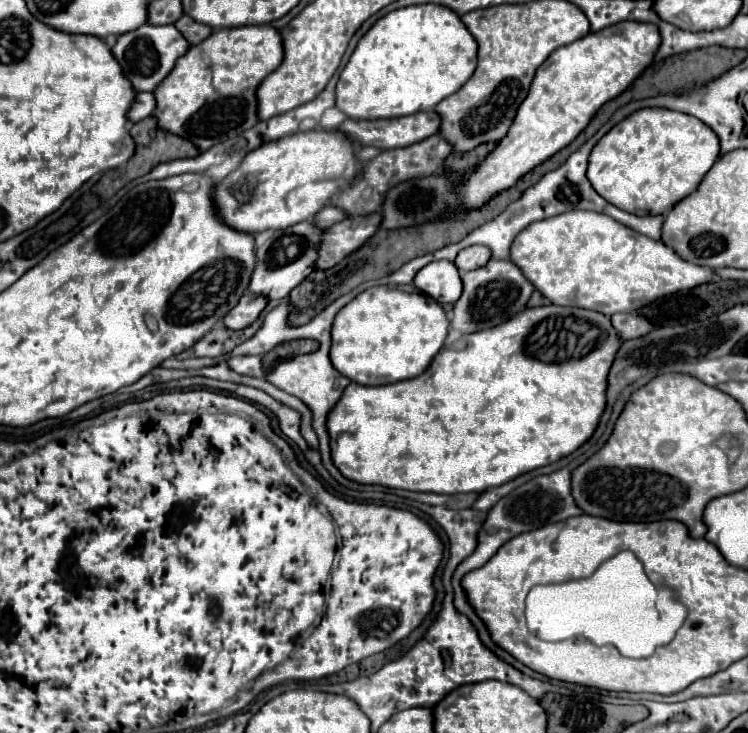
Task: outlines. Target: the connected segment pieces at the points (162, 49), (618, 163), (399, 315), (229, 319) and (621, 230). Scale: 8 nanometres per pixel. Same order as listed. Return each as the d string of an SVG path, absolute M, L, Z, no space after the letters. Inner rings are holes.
M143 24L141 28L127 32L117 38L117 44L111 48L113 56L119 60L125 78L131 82L135 92L151 92L173 68L175 60L187 52L189 44L179 36L175 26L151 26Z
M641 108L595 144L587 178L599 196L625 212L665 214L675 202L695 192L717 156L719 138L699 118L669 108Z
M373 286L355 296L337 312L331 328L331 364L341 376L347 376L351 382L365 386L385 386L399 380L415 378L427 370L433 356L443 346L447 330L449 320L445 318L443 308L423 292L415 288L413 292L407 292L399 286Z
M245 294L239 304L223 318L223 326L229 330L243 330L249 324L253 324L257 320L257 316L261 314L261 310L265 308L267 300L263 300L263 296L251 296Z
M571 210L533 222L511 242L511 262L553 304L597 310L605 316L637 310L661 296L711 280L711 268L687 264L659 240L651 240L601 212Z

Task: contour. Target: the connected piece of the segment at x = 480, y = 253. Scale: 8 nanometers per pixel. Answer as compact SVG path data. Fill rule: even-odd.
M469 246L457 254L455 266L459 268L459 272L467 272L481 268L483 264L487 264L489 258L491 258L491 250L487 246Z

